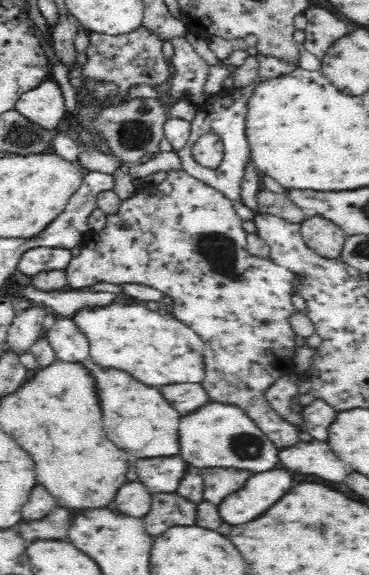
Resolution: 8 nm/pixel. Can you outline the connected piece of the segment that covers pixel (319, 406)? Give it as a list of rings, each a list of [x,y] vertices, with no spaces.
[[[316,397],[316,399],[310,401],[309,405],[303,408],[299,416],[306,421],[305,425],[308,427],[312,437],[316,437],[320,441],[326,441],[330,425],[336,421],[338,413],[339,411],[328,404],[326,400]]]

